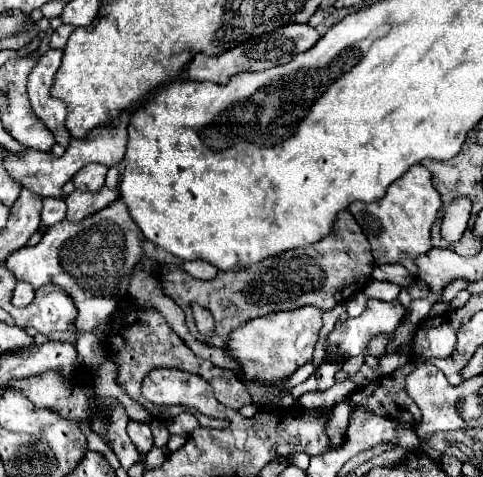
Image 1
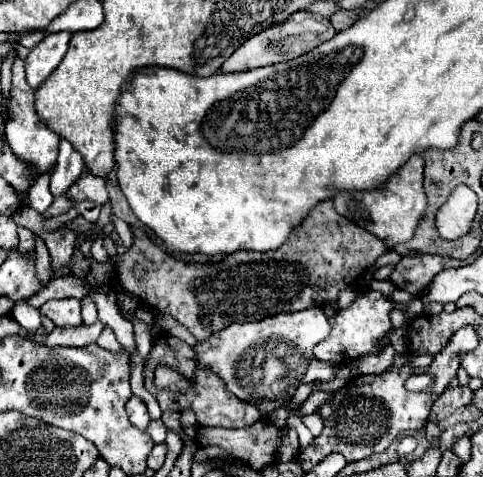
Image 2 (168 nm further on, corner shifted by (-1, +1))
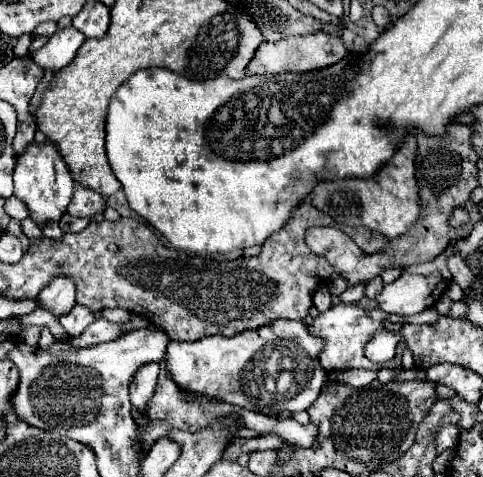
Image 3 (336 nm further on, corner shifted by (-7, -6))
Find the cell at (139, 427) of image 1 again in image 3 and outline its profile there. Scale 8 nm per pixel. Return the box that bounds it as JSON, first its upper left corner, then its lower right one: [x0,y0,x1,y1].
[130,362,160,414]

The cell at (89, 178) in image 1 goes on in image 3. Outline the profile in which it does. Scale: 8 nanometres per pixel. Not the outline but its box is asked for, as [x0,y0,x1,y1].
[68,186,104,218]

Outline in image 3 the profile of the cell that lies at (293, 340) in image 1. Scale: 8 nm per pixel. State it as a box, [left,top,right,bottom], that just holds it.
[166,320,326,416]

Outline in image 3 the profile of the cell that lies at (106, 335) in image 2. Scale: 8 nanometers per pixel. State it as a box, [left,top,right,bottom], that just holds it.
[102,308,130,322]

